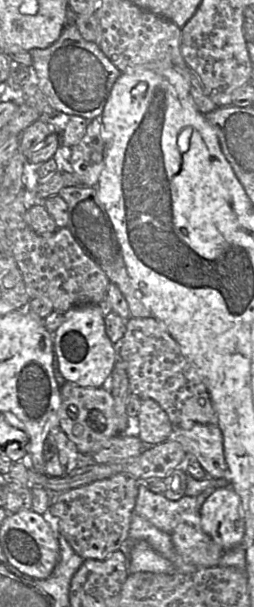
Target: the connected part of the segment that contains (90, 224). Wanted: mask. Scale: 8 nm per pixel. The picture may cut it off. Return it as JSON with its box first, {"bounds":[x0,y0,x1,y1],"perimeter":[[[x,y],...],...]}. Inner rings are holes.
{"bounds":[58,186,153,318],"perimeter":[[[64,186],[58,193],[68,205],[68,222],[66,227],[79,244],[83,252],[96,263],[106,274],[108,280],[116,284],[125,296],[130,314],[136,318],[153,317],[153,314],[144,302],[142,293],[134,286],[127,272],[122,252],[115,240],[109,225],[109,217],[97,196],[94,186]]]}

